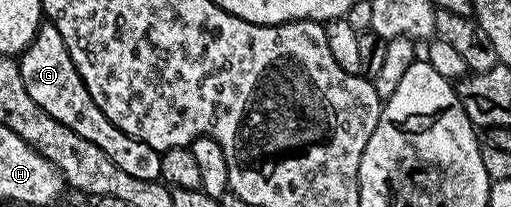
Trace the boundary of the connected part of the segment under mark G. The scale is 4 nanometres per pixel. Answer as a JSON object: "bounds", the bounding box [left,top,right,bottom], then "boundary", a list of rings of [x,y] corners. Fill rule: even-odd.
{"bounds":[18,22,161,181],"boundary":[[[41,22],[28,48],[20,52],[18,62],[22,73],[22,85],[26,85],[26,93],[30,93],[30,97],[34,97],[36,104],[46,109],[46,113],[50,113],[50,117],[74,129],[78,137],[86,137],[86,141],[98,145],[98,149],[102,149],[102,153],[106,153],[106,157],[110,157],[110,161],[114,161],[118,169],[130,173],[130,177],[142,177],[142,181],[160,179],[161,152],[150,149],[150,145],[130,137],[125,131],[115,127],[104,116],[102,109],[98,109],[94,97],[90,97],[66,49],[66,41],[62,41],[62,33],[58,33],[53,23]]]}

